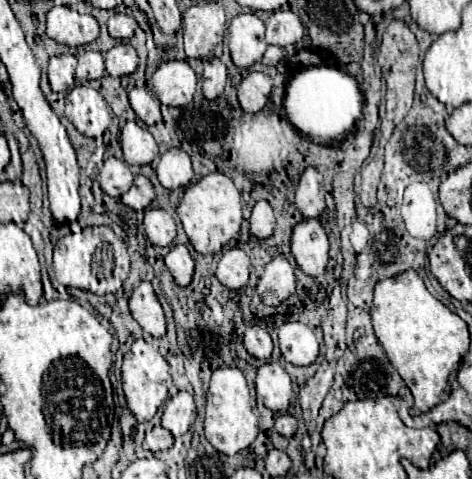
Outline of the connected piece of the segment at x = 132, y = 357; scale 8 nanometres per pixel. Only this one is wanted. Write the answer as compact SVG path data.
M142 338L136 340L132 344L132 348L124 354L124 362L122 362L122 388L124 388L124 396L126 396L128 408L132 410L132 414L136 416L138 422L150 420L156 414L156 410L168 398L170 386L172 386L170 366L162 358L162 354L158 352L158 348L152 346L152 344L148 344Z

